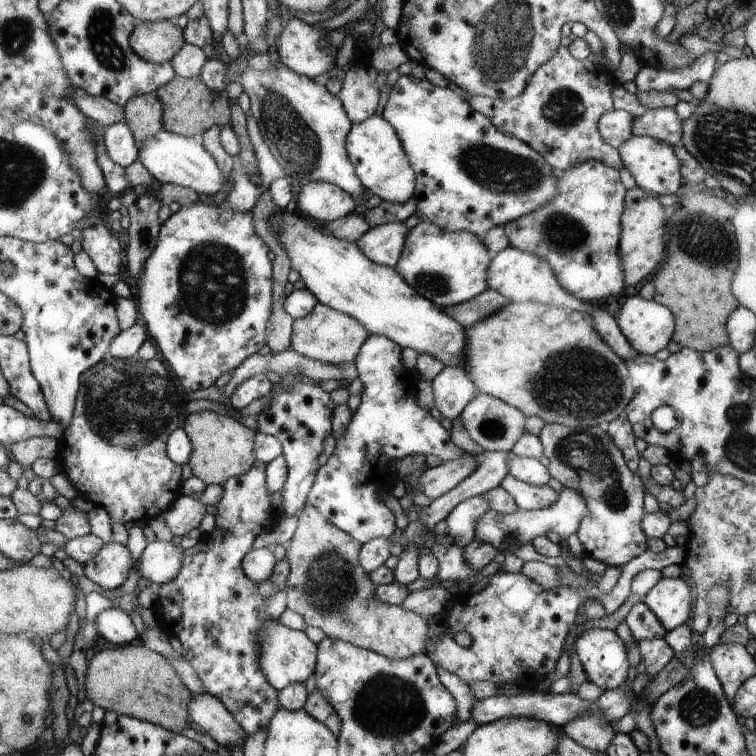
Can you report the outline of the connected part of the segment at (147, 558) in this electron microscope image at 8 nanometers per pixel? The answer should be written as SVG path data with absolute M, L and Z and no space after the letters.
M172 541L150 542L137 560L137 569L154 584L164 584L174 580L182 570L182 546L176 546Z

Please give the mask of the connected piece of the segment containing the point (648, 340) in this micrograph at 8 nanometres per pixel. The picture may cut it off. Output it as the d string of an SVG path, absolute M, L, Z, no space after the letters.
M630 296L620 312L618 326L637 354L655 356L672 340L675 318L672 311L654 299Z

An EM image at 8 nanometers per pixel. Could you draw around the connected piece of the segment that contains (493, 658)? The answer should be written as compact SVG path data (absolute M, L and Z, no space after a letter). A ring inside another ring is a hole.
M500 572L490 576L490 584L482 592L472 592L462 597L465 604L464 610L454 616L448 617L448 632L436 644L432 644L430 652L425 652L434 664L440 668L446 668L464 682L482 682L488 680L496 685L512 684L518 678L526 676L536 676L538 680L544 682L546 674L556 670L556 662L562 656L562 648L566 642L566 636L570 628L576 624L578 618L578 608L580 604L588 599L588 592L585 589L570 590L568 586L560 586L554 590L546 590L542 585L536 584L533 580L528 580L521 572L512 574L510 572ZM467 632L471 637L471 644L468 647L460 646L454 640L452 634Z

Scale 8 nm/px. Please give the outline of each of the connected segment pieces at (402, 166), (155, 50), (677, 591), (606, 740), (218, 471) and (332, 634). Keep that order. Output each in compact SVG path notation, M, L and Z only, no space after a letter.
M374 115L364 122L354 123L354 132L350 134L350 156L354 156L354 164L358 164L358 172L362 172L362 180L366 180L364 188L384 201L404 204L415 196L416 176L410 160L402 148L397 131L384 116Z
M169 20L140 21L129 38L134 52L154 64L173 59L185 43L183 29Z
M662 577L644 596L644 602L648 608L653 609L667 631L688 622L692 614L690 588L678 577Z
M598 714L576 716L560 728L584 748L600 754L604 754L610 748L610 744L617 736L610 724Z
M212 410L184 416L182 427L192 442L192 454L188 464L192 474L209 484L224 484L230 478L244 475L257 462L254 438L256 433L230 415L217 414Z
M306 505L306 509L298 518L297 528L293 537L288 541L285 559L290 565L287 578L287 608L300 614L308 627L319 628L330 638L342 640L363 648L374 651L390 660L404 660L425 652L430 623L426 617L410 612L408 608L400 605L380 602L373 596L373 580L365 567L359 563L362 545L354 540L349 533L332 524L317 508Z

